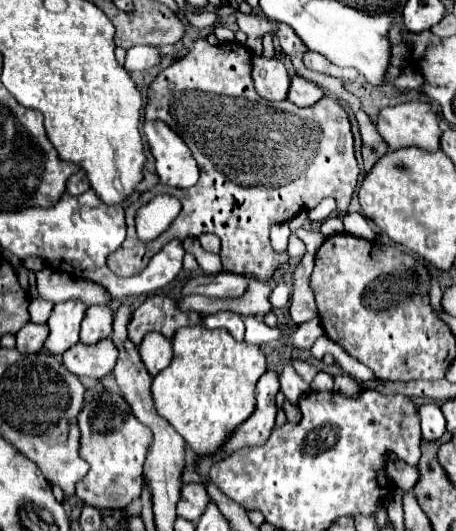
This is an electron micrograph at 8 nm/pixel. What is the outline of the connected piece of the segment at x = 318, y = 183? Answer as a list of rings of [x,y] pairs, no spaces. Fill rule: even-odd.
[[[198,40],[194,48],[168,68],[164,68],[148,88],[148,106],[144,120],[162,120],[168,124],[192,150],[200,168],[200,180],[196,186],[180,190],[166,184],[154,184],[150,190],[140,194],[138,200],[126,206],[126,224],[128,236],[124,244],[108,256],[108,268],[118,276],[134,276],[140,274],[150,258],[162,250],[162,246],[170,240],[184,240],[188,236],[200,234],[216,234],[222,242],[220,258],[222,266],[228,272],[236,272],[240,276],[254,276],[260,280],[268,280],[274,276],[278,268],[288,264],[288,256],[278,256],[268,238],[268,230],[272,224],[282,224],[292,220],[300,210],[314,208],[322,198],[332,196],[338,202],[336,212],[346,212],[358,184],[360,168],[354,158],[354,140],[350,132],[350,122],[344,106],[330,94],[326,94],[320,102],[310,108],[298,108],[288,100],[282,102],[268,102],[260,98],[254,90],[252,78],[252,56],[240,44],[218,44],[212,46],[206,40]],[[156,194],[172,194],[182,202],[182,212],[170,224],[166,232],[162,232],[152,242],[138,240],[134,228],[134,214],[136,210],[148,202]]]

